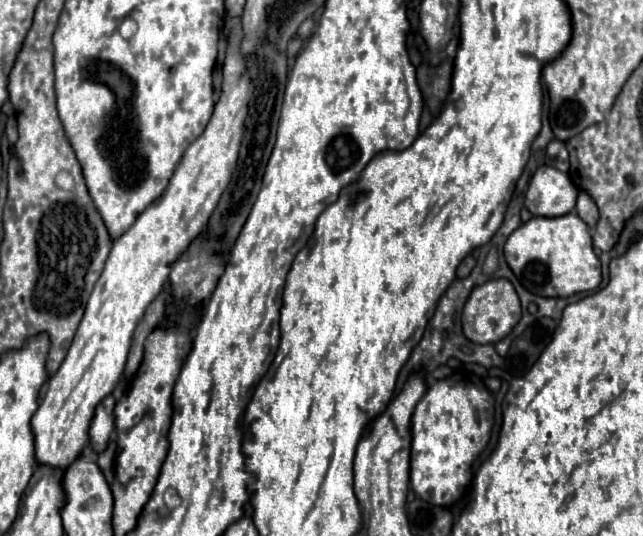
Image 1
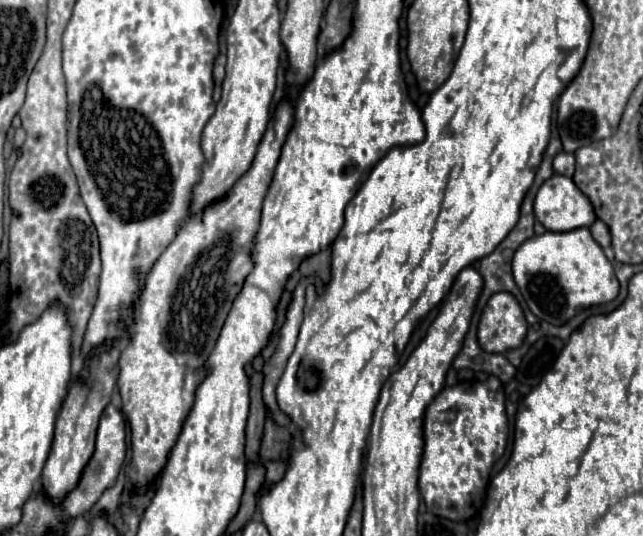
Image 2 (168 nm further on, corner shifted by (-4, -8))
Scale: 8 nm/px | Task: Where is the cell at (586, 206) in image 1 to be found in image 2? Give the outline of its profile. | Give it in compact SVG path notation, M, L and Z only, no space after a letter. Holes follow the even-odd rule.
M596 220L592 226L590 226L590 232L594 236L594 240L602 246L602 250L606 252L606 256L612 260L612 248L610 248L610 232L608 232L608 226L600 220Z

